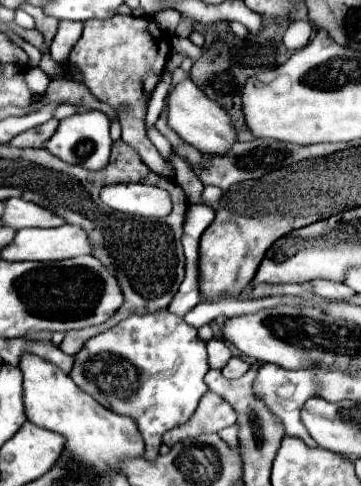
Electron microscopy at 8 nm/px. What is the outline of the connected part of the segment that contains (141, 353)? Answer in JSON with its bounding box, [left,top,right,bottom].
[69,309,209,461]

